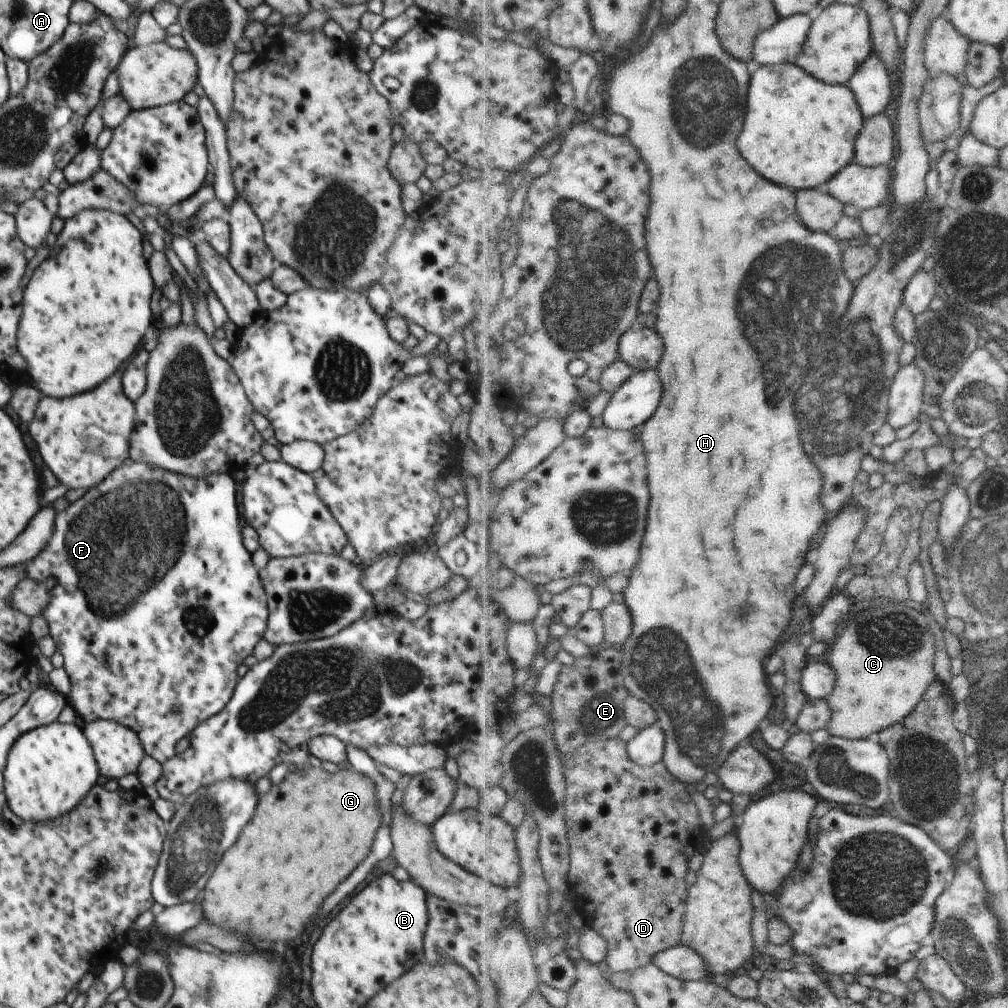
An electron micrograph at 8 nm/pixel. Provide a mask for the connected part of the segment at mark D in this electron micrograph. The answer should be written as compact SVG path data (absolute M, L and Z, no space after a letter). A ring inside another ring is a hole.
M619 737L606 739L603 741L589 742L587 745L582 746L582 748L579 748L578 750L575 750L574 752L570 752L567 755L563 756L562 760L562 762L564 762L564 768L566 768L566 782L568 782L568 796L566 798L566 822L568 822L567 829L571 842L571 884L574 884L574 886L576 886L576 888L574 888L574 891L577 893L578 897L582 896L584 897L584 900L586 900L585 909L588 910L588 914L592 914L590 916L592 916L594 919L594 928L596 928L596 930L598 930L598 932L600 932L600 934L602 934L602 936L606 938L606 942L608 942L608 958L606 960L605 966L612 972L612 974L638 970L639 968L642 968L648 964L654 963L656 960L656 956L662 954L662 952L666 952L671 948L676 948L677 946L681 945L684 929L686 928L686 922L684 922L684 918L686 918L686 913L688 912L688 903L690 902L691 893L691 887L688 886L688 882L686 882L686 878L688 878L688 874L690 874L690 860L694 858L694 854L699 853L698 848L703 846L703 844L705 843L705 837L708 834L708 832L704 829L701 820L701 808L698 806L696 800L694 800L692 792L688 789L688 785L685 782L682 782L682 780L680 780L678 776L674 776L674 774L672 774L672 770L668 768L666 761L659 762L658 764L655 764L651 767L645 767L642 766L640 763L634 762L634 760L632 760L631 754L629 753L628 744L628 741L626 742L626 740L622 740L622 738Z

